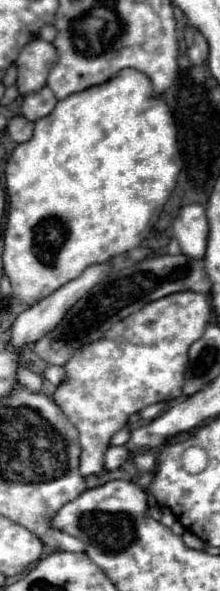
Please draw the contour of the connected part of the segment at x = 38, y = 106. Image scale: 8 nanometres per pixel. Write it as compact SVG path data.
M45 86L41 92L25 96L23 106L21 106L21 114L23 114L27 120L35 122L35 120L47 116L47 114L53 110L55 104L57 104L57 98L53 96L51 88Z

